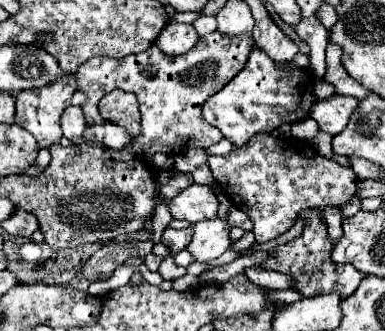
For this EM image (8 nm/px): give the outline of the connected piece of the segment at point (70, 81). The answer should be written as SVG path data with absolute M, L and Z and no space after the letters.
M64 75L62 81L54 81L54 85L44 85L42 89L26 89L16 95L16 123L30 131L36 141L38 149L48 149L62 139L62 129L60 129L60 115L64 113L66 107L70 107L70 99L76 93L78 83L74 75Z

